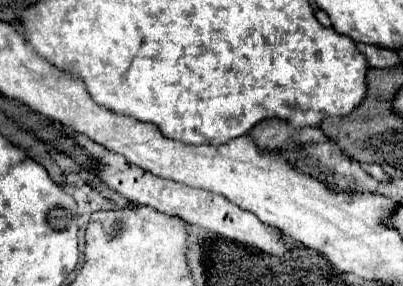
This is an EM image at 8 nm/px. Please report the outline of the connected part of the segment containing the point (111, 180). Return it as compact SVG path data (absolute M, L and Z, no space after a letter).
M71 134L71 136L75 138L75 142L79 146L89 150L99 160L99 180L105 182L109 188L117 190L121 196L125 196L125 198L141 204L141 206L151 206L157 212L163 212L163 214L169 214L169 216L179 216L189 224L207 228L207 230L211 230L219 236L225 236L229 240L249 244L253 248L259 248L259 250L275 254L275 256L289 256L287 244L283 242L283 236L279 234L277 228L261 224L261 220L257 220L257 216L253 216L251 212L245 212L243 208L233 206L233 202L229 202L225 196L213 194L213 192L207 192L207 190L199 190L199 188L191 188L191 186L185 186L185 184L179 184L179 182L173 182L173 180L167 180L167 178L153 176L151 172L129 164L123 156L109 152L107 148L91 142L83 134Z

